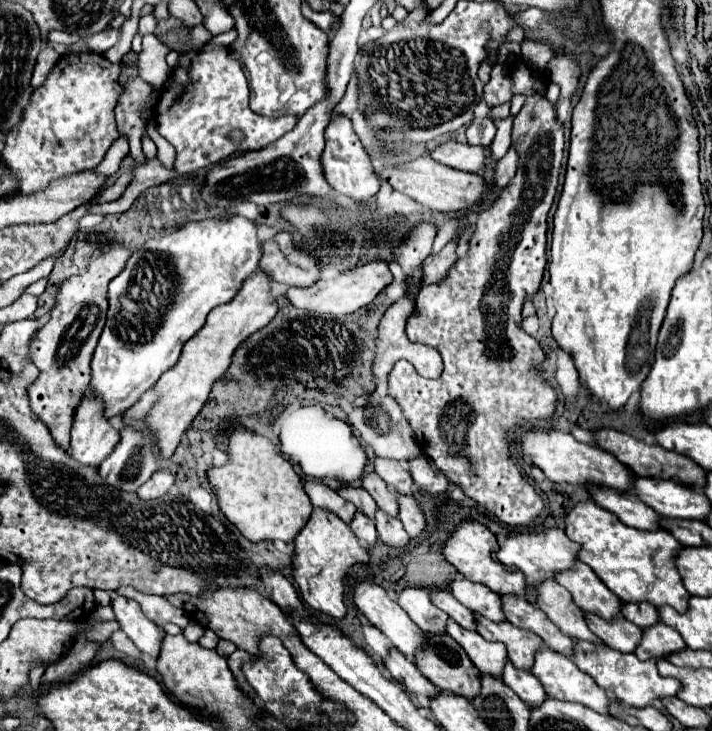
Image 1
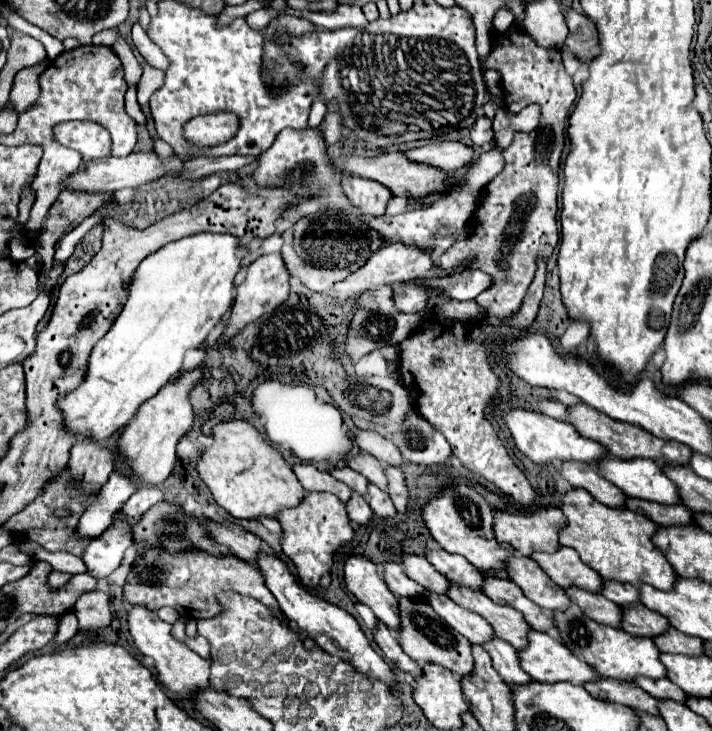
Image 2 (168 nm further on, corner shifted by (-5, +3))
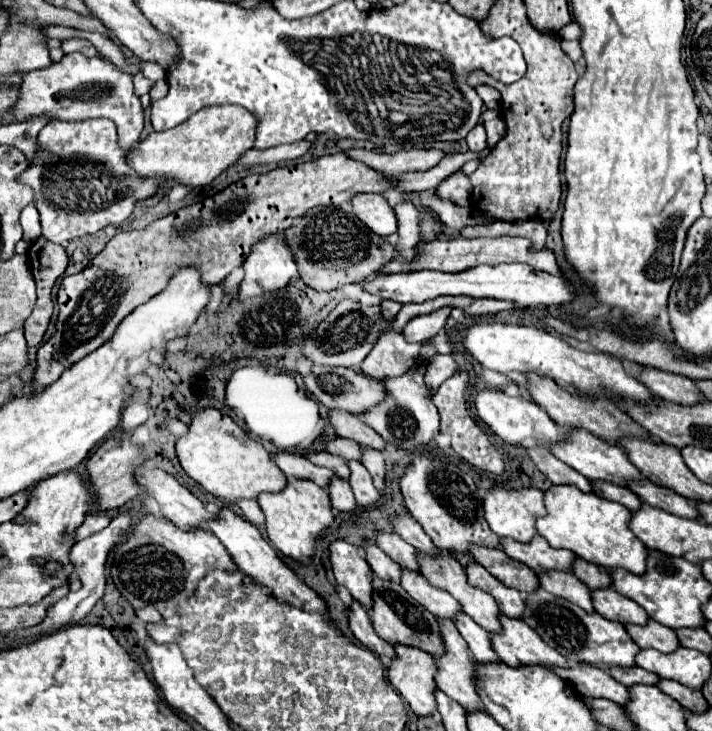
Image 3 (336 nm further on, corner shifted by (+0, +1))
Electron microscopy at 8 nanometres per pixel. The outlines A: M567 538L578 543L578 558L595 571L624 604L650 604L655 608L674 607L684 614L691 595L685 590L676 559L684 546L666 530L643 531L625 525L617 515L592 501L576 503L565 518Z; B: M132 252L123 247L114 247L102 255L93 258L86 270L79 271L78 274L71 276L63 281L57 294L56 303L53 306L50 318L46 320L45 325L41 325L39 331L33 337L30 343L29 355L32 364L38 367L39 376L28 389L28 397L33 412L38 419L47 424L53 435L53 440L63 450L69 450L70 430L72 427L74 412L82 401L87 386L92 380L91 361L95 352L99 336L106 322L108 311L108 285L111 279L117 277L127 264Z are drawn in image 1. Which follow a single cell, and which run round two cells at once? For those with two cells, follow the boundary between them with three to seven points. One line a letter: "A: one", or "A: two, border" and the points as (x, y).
A: one
B: one

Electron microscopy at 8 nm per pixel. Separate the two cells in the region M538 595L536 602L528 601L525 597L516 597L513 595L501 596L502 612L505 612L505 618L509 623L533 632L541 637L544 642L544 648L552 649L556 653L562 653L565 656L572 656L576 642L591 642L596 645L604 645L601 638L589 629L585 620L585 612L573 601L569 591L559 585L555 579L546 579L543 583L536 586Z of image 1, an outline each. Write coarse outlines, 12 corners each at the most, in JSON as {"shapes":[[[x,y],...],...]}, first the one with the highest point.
{"shapes":[[[555,579],[536,586],[536,606],[573,642],[604,645]],[[501,596],[509,623],[572,656],[576,642],[525,597]]]}

